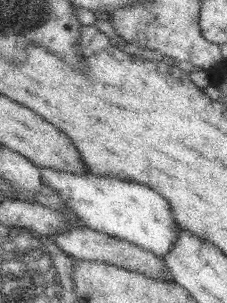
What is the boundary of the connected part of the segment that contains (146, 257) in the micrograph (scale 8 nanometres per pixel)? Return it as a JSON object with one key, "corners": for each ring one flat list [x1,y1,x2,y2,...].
{"corners":[[73,228,73,230,65,230,65,232,57,232,52,235,52,241,59,245,60,249,66,253,69,258,78,260,101,260,107,264,123,267,125,269,141,272,150,278,165,279,165,267,163,259,157,255,151,254,148,250,140,249,122,238,113,238,110,235,89,229]]}

